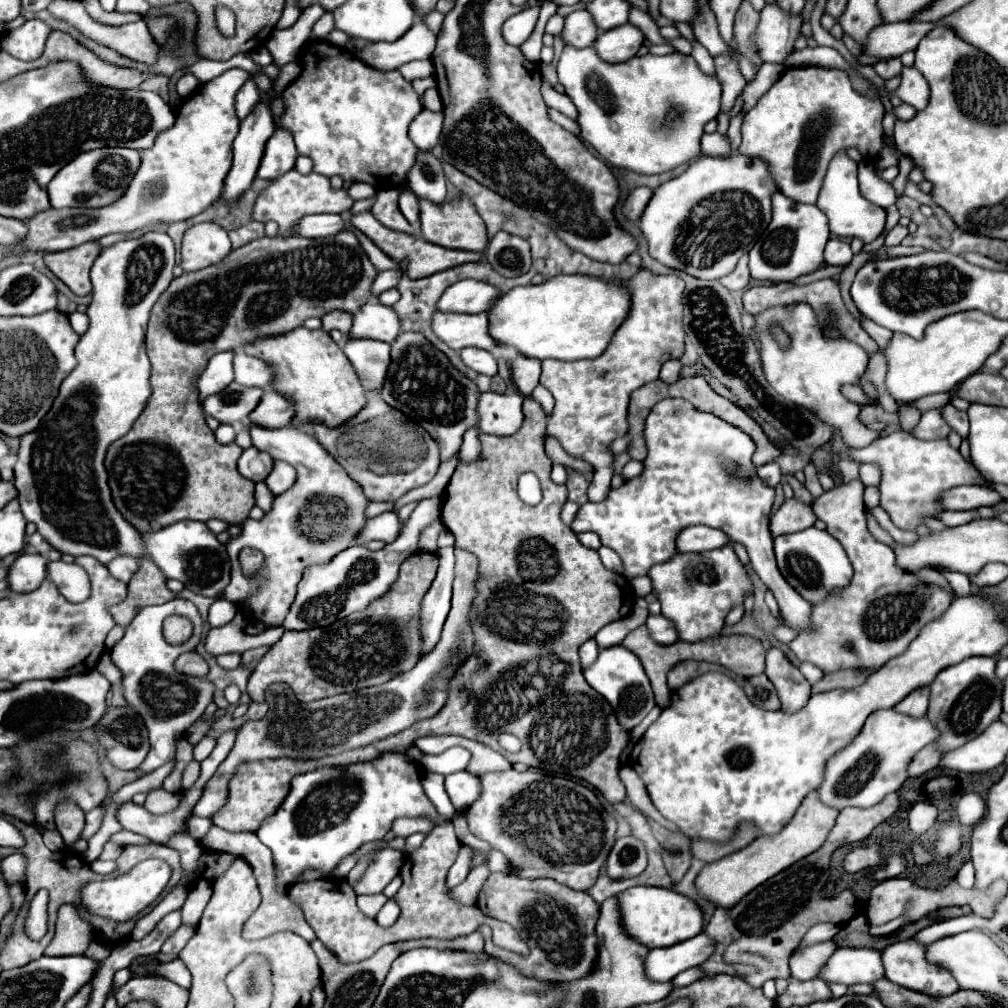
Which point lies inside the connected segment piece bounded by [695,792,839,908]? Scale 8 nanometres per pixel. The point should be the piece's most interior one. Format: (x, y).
(724, 882)

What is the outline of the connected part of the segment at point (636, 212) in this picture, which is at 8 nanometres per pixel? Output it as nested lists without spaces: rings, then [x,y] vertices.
[[[635,188],[635,190],[627,196],[627,200],[623,202],[623,216],[625,216],[627,220],[631,220],[631,222],[637,222],[639,216],[641,216],[641,212],[643,212],[643,208],[647,206],[651,194],[653,194],[651,188]]]

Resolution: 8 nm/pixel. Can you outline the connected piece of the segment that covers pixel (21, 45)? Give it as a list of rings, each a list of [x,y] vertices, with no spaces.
[[[27,20],[3,38],[3,48],[19,60],[35,60],[41,56],[51,28],[41,20]]]

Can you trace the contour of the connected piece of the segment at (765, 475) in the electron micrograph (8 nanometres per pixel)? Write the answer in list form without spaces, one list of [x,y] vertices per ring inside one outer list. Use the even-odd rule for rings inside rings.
[[[769,462],[765,466],[759,468],[759,478],[769,484],[769,486],[777,486],[777,482],[781,482],[783,474],[781,474],[781,466],[777,462]]]

